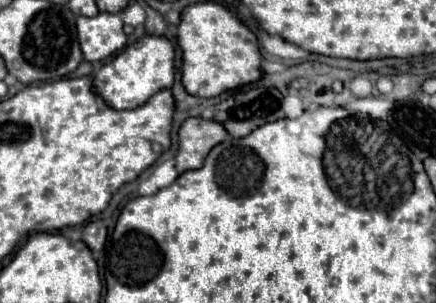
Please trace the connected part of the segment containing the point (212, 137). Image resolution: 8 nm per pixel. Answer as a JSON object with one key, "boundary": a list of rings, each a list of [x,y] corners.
{"boundary":[[[201,117],[185,119],[179,127],[179,151],[175,157],[175,167],[179,173],[189,169],[199,169],[209,155],[209,151],[227,137],[227,131],[217,121],[207,121]]]}

